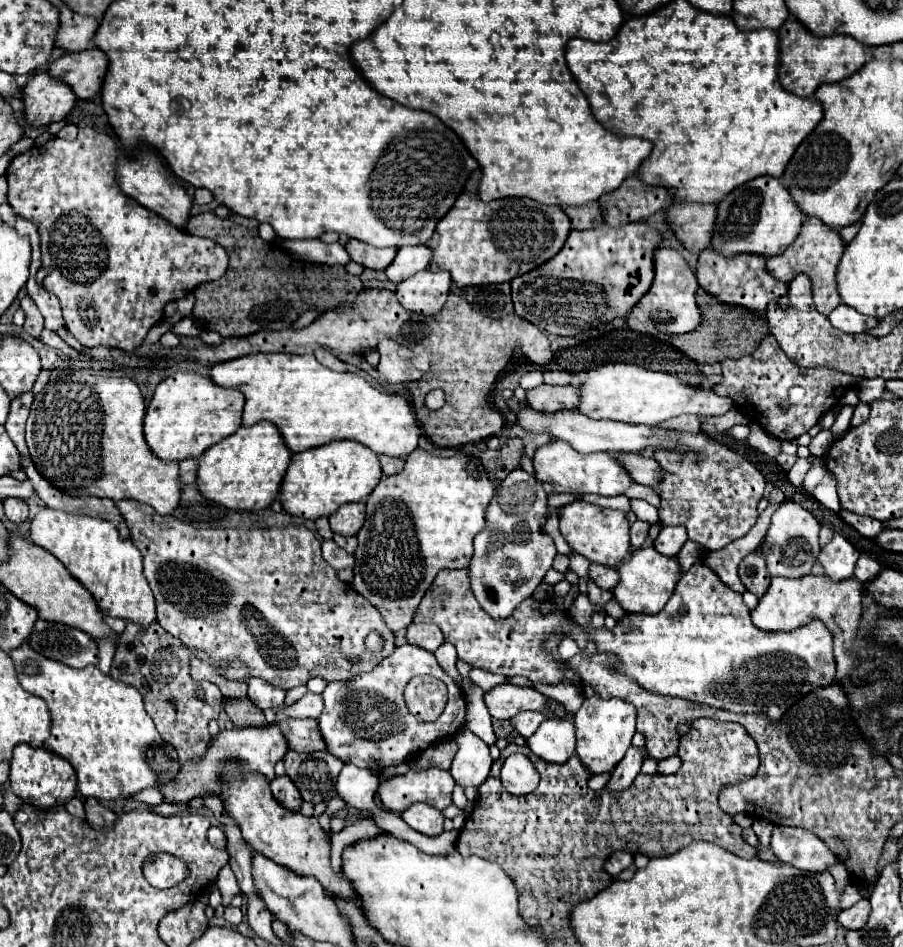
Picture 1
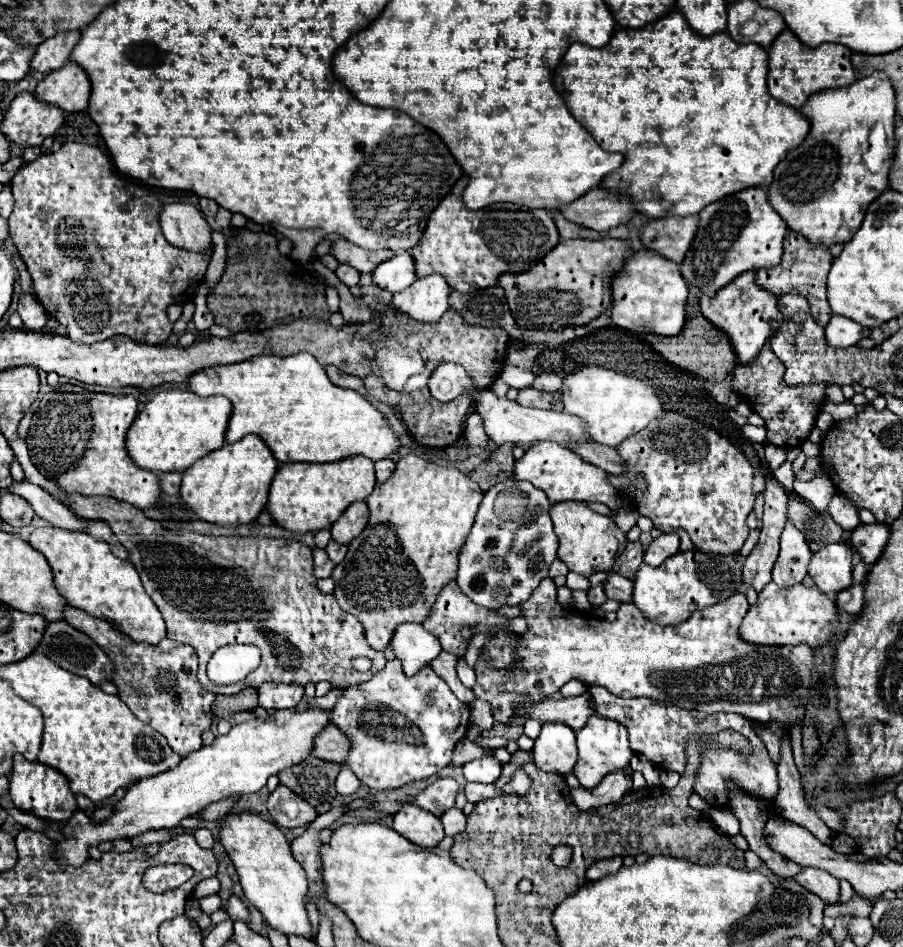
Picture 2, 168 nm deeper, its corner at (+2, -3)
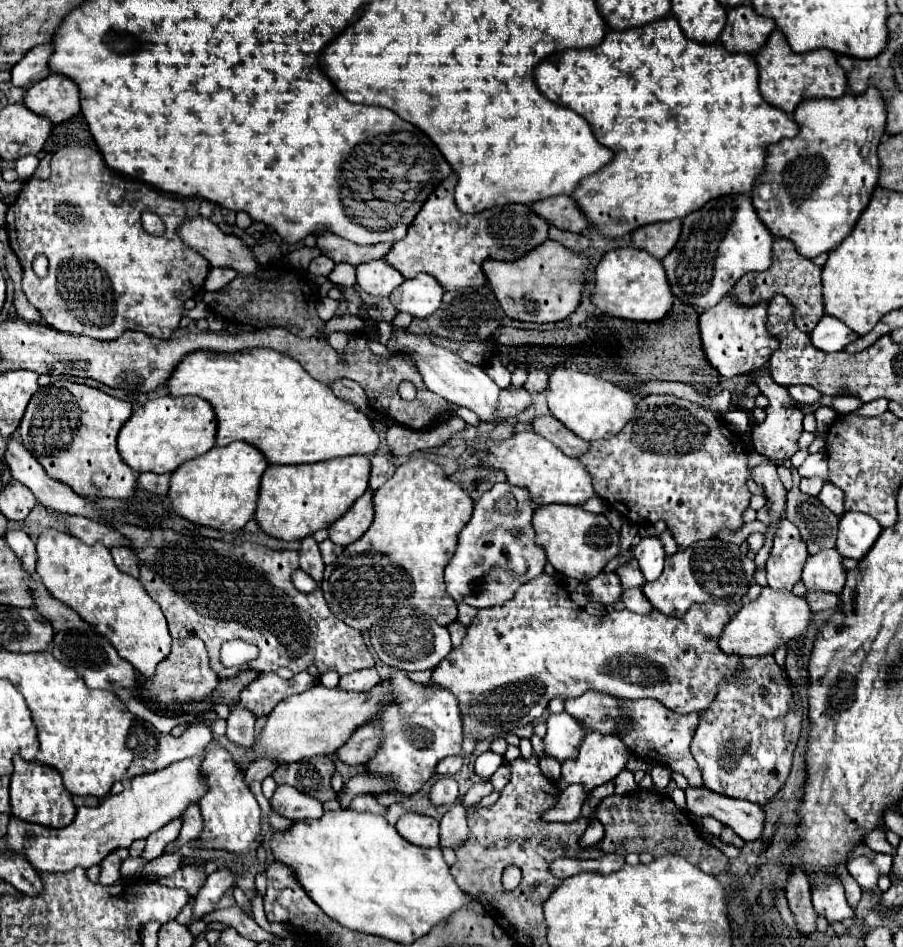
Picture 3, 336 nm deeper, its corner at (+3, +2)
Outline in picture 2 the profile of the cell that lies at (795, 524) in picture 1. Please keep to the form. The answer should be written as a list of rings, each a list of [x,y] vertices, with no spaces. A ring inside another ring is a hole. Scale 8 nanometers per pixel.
[[[786,524],[782,532],[782,542],[780,542],[780,556],[772,570],[772,580],[784,588],[800,584],[806,576],[810,558],[812,558],[812,552],[804,536],[792,524]]]

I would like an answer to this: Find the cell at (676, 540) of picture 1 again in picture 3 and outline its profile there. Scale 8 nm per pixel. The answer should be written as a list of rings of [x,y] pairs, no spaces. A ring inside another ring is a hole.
[[[645,537],[641,539],[641,543],[633,549],[641,573],[645,575],[647,581],[655,581],[661,571],[663,571],[663,559],[665,559],[665,551],[663,551],[663,543],[657,537]]]

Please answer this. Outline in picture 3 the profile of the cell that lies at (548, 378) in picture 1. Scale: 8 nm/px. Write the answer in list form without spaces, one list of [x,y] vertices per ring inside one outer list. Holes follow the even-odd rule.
[[[529,371],[529,379],[523,385],[529,393],[541,393],[549,387],[549,375],[545,371]]]

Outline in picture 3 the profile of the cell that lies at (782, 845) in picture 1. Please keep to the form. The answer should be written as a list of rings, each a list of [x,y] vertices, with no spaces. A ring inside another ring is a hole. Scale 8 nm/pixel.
[[[811,871],[809,881],[815,883],[811,885],[813,893],[813,907],[817,915],[823,915],[829,923],[833,921],[843,921],[847,917],[855,917],[853,909],[849,907],[845,899],[843,885],[833,877],[829,871]]]

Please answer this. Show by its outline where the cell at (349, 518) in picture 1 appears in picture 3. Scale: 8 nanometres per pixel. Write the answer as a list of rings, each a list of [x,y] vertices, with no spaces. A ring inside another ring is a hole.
[[[365,491],[365,495],[361,495],[353,507],[339,517],[331,527],[329,527],[329,539],[337,545],[347,545],[353,543],[355,539],[359,539],[363,535],[363,531],[369,529],[369,525],[373,523],[373,495],[371,491]]]

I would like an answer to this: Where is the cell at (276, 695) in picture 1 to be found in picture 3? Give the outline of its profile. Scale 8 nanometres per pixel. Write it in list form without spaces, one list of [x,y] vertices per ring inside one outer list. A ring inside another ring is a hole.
[[[307,671],[297,673],[291,679],[281,679],[277,673],[261,673],[255,683],[241,691],[241,705],[251,709],[255,715],[267,715],[279,701],[289,695],[301,693],[317,683],[317,677],[311,677]]]

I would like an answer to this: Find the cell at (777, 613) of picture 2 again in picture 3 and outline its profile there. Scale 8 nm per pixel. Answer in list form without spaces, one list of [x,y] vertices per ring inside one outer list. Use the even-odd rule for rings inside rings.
[[[763,587],[761,595],[755,601],[745,603],[739,615],[735,615],[725,625],[719,645],[725,653],[739,653],[745,657],[773,655],[779,649],[779,645],[787,645],[791,639],[803,637],[809,629],[811,617],[813,611],[809,609],[809,601],[805,597],[797,597],[791,591]]]

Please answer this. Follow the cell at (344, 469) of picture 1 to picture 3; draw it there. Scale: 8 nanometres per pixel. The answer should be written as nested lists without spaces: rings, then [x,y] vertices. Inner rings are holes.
[[[365,455],[339,457],[313,465],[269,465],[261,479],[255,519],[271,537],[293,541],[327,529],[369,489],[371,461]]]

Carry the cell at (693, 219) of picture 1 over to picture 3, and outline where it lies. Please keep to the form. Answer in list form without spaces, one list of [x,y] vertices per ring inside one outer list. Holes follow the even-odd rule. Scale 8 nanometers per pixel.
[[[673,219],[667,223],[649,223],[633,231],[633,245],[651,253],[655,259],[665,259],[675,247],[681,235],[681,221]]]

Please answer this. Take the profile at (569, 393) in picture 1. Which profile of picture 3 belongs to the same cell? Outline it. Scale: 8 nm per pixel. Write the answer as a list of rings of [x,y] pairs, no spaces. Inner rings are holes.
[[[507,387],[499,397],[499,419],[515,419],[521,411],[525,411],[533,403],[533,393],[523,387]]]

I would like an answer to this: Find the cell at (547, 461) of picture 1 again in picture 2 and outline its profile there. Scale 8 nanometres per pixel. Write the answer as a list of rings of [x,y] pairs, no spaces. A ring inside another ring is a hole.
[[[550,440],[532,444],[520,460],[514,462],[514,478],[516,480],[528,480],[536,488],[544,490],[548,500],[558,502],[602,502],[608,508],[618,508],[618,492],[616,488],[610,488],[608,474],[600,468],[584,462],[574,452],[568,452],[562,444],[554,444]]]

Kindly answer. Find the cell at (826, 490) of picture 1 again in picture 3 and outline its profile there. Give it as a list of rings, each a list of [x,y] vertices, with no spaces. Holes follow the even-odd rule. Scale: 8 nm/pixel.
[[[801,479],[801,491],[807,493],[807,495],[819,495],[823,487],[823,481],[821,479]]]

